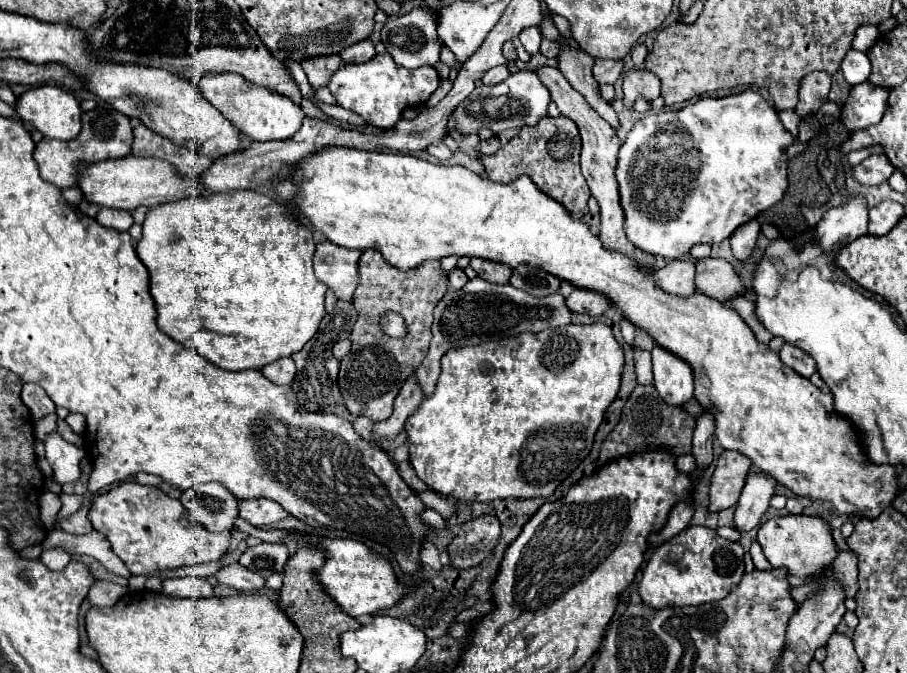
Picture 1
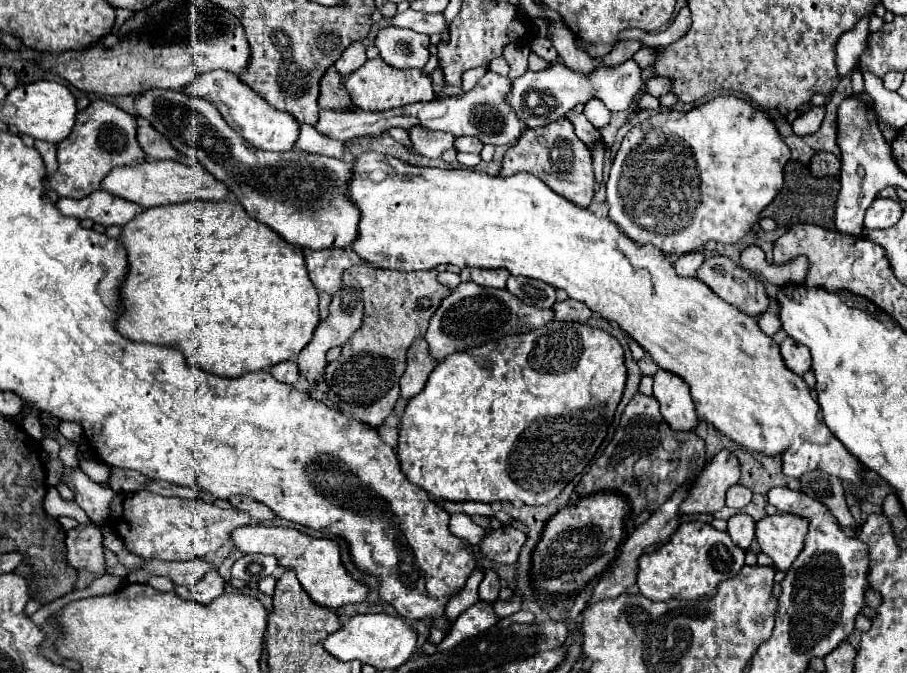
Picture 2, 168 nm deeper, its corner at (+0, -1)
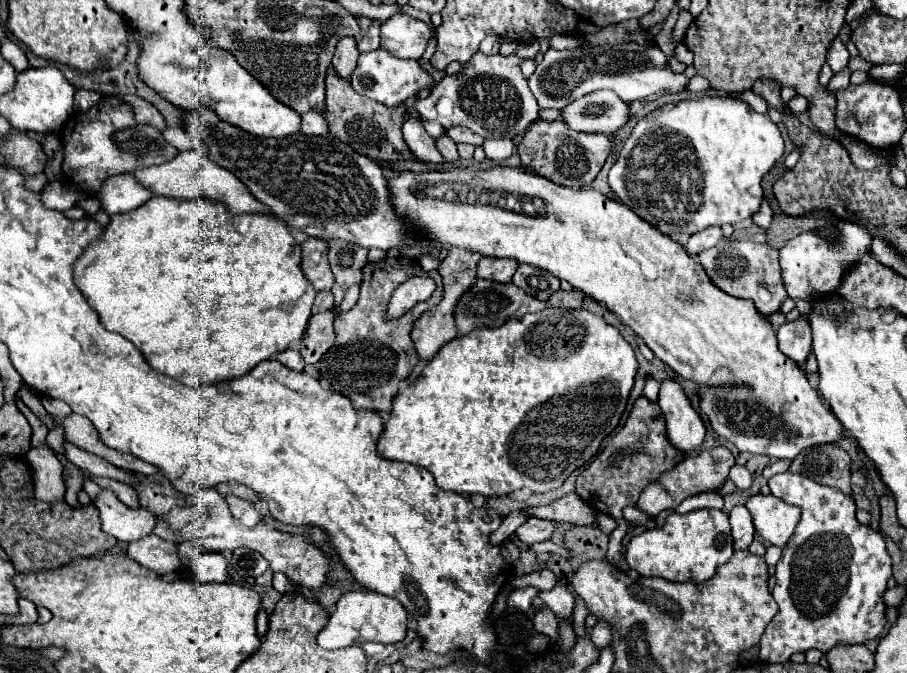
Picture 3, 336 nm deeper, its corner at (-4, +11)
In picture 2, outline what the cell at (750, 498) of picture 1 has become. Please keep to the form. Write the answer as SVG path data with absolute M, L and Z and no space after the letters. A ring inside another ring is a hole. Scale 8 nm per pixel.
M735 514L727 520L727 532L741 550L747 550L755 538L755 520L747 514Z

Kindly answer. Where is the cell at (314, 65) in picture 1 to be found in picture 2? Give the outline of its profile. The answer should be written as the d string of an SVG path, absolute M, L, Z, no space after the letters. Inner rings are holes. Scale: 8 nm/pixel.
M333 66L325 72L321 80L319 106L325 110L349 110L353 106L347 96L347 90L343 88L343 78Z

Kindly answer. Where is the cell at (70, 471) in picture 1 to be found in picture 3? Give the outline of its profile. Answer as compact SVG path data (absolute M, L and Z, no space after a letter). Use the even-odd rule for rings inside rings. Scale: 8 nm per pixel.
M101 488L101 492L95 496L91 504L99 510L103 532L115 536L117 540L131 542L153 532L155 526L153 514L145 508L139 510L127 508L109 488Z

